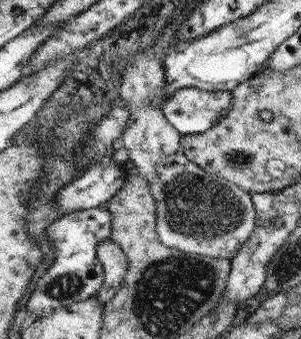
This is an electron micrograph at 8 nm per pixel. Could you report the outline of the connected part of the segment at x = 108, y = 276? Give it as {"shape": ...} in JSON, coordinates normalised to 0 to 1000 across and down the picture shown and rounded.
{"shape":[[[372,705],[326,720],[322,764],[346,794],[349,829],[319,864],[319,876],[352,900],[399,855],[409,817],[422,805],[429,767],[409,735]]]}

